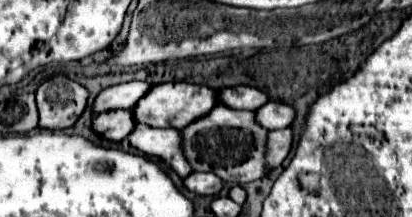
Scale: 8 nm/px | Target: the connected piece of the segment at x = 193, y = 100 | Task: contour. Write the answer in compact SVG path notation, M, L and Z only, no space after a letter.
M159 83L155 85L141 103L135 107L137 123L147 123L149 127L177 127L185 129L193 123L193 119L205 117L213 107L219 105L219 91L211 89L207 85L195 85L195 83Z

